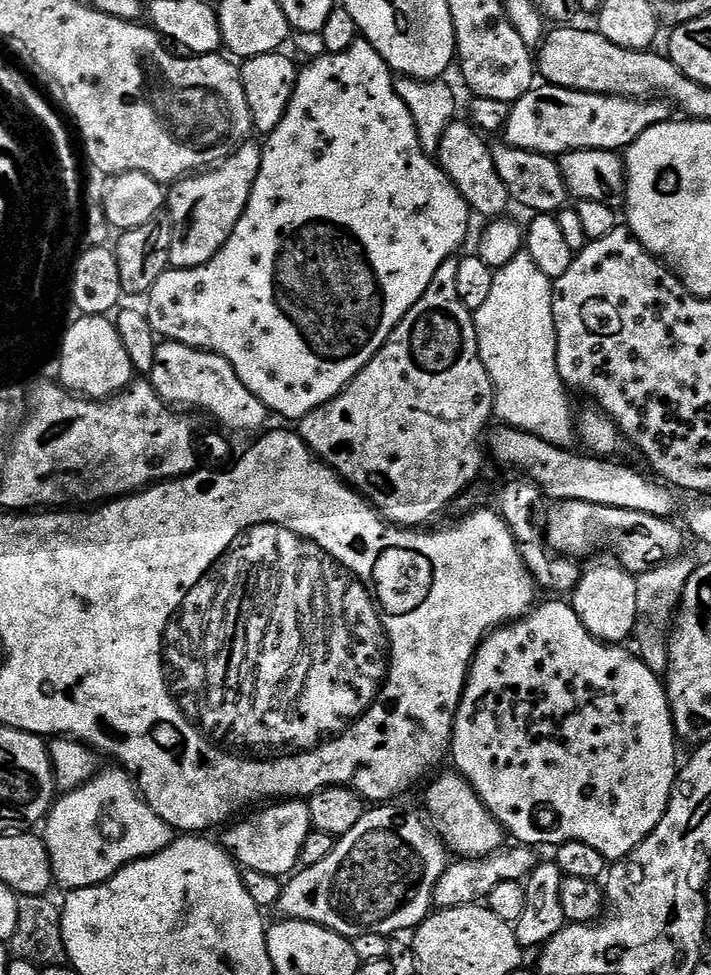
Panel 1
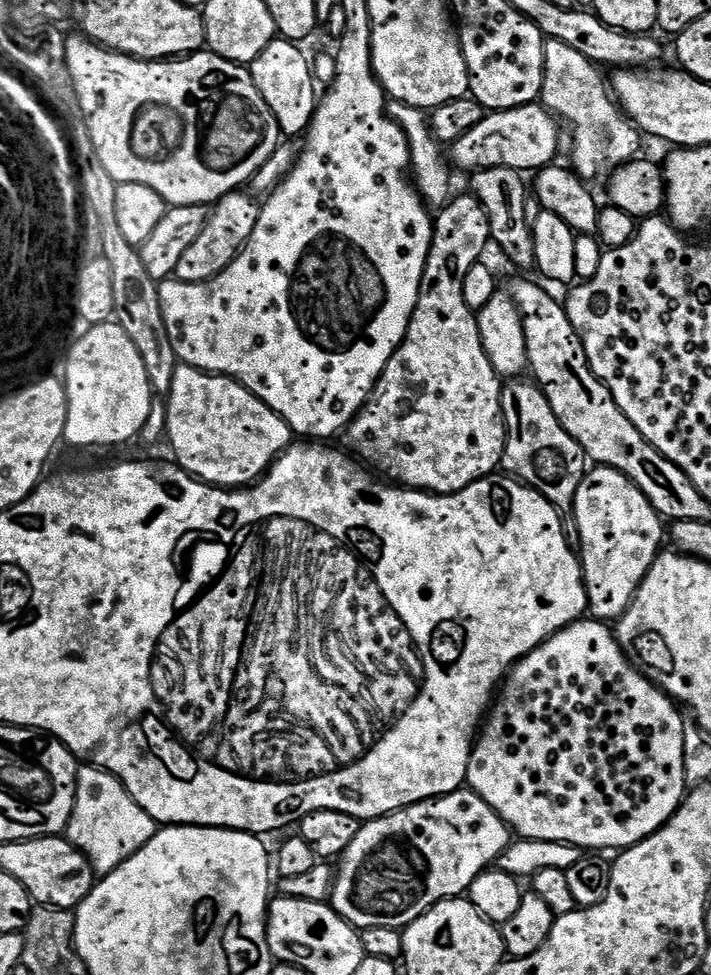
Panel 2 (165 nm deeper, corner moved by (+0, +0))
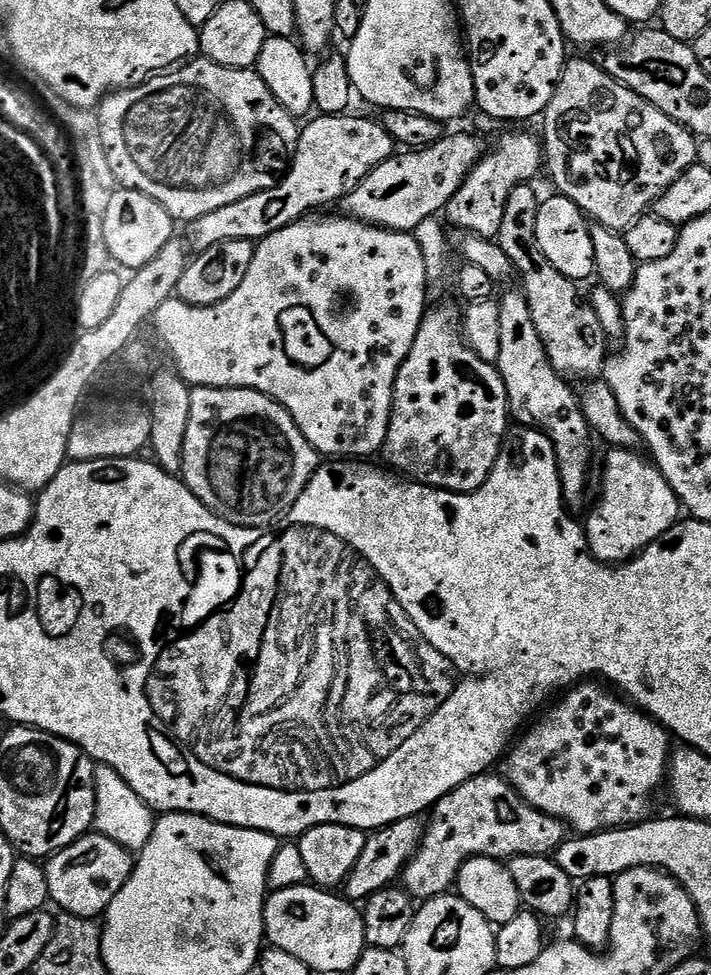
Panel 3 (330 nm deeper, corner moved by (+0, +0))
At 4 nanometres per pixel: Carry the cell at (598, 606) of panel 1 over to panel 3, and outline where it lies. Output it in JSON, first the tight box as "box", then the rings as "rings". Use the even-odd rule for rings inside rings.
{"box":[583,447,682,566],"rings":[[[613,447],[607,451],[600,501],[592,513],[587,513],[588,524],[586,520],[583,529],[593,558],[615,566],[631,560],[646,546],[662,538],[666,530],[673,528],[681,519],[682,505],[659,468],[647,459],[644,461],[639,451]]]}

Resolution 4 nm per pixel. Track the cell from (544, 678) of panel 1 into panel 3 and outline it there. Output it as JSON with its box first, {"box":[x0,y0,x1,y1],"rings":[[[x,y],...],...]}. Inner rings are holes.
{"box":[502,682,674,834],"rings":[[[581,682],[567,689],[548,710],[549,712],[532,729],[529,727],[509,747],[506,755],[503,757],[502,765],[504,764],[504,772],[502,771],[502,776],[503,779],[507,780],[509,786],[530,806],[534,806],[539,812],[545,812],[548,816],[559,820],[561,824],[567,826],[576,834],[604,832],[608,828],[622,828],[629,824],[638,824],[642,820],[649,819],[651,812],[648,811],[652,808],[652,799],[655,798],[656,791],[659,788],[663,789],[665,787],[666,777],[670,771],[670,753],[673,751],[674,744],[670,739],[668,729],[658,723],[657,720],[652,719],[648,713],[641,712],[639,708],[633,706],[627,699],[621,698],[611,687],[605,686],[600,682]]]}

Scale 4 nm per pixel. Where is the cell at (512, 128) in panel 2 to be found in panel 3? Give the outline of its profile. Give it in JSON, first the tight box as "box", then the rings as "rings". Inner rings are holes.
{"box":[346,132,486,233],"rings":[[[456,132],[453,134],[446,134],[438,142],[434,142],[429,146],[429,148],[417,148],[415,150],[404,150],[399,154],[393,154],[389,160],[384,160],[380,165],[376,167],[375,170],[365,178],[362,183],[359,184],[355,190],[349,194],[346,198],[346,205],[348,204],[347,211],[351,213],[355,219],[364,221],[365,224],[373,224],[376,228],[388,228],[392,232],[410,232],[415,233],[416,227],[422,222],[439,217],[441,213],[445,211],[450,202],[450,198],[454,198],[454,194],[458,194],[458,190],[462,186],[462,182],[466,182],[466,178],[474,170],[474,166],[479,160],[482,159],[486,151],[486,144],[483,144],[476,136],[471,136],[468,132]]]}

